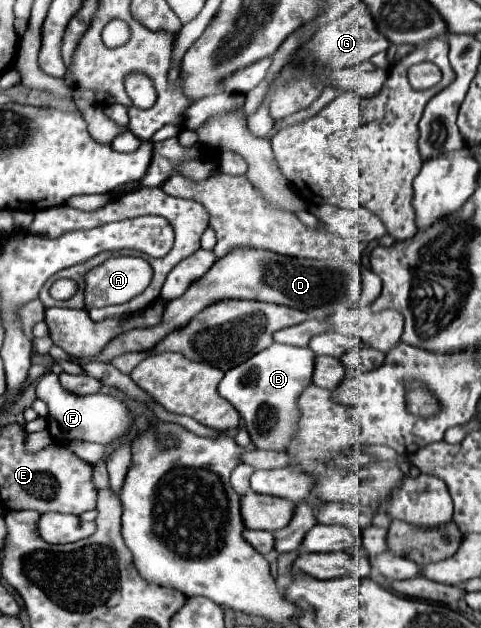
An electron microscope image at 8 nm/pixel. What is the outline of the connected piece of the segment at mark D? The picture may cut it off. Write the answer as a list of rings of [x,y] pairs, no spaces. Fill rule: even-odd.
[[[252,249],[232,251],[232,255],[218,259],[212,265],[212,269],[202,279],[192,283],[182,297],[178,297],[166,305],[164,321],[160,325],[148,327],[148,329],[130,329],[130,331],[114,337],[100,351],[100,355],[86,357],[86,359],[72,357],[72,361],[82,367],[92,361],[110,363],[114,357],[130,353],[130,351],[150,351],[150,349],[154,349],[154,345],[158,341],[162,341],[168,335],[168,331],[172,333],[172,331],[184,327],[184,323],[194,319],[202,309],[206,309],[212,303],[224,301],[224,299],[250,299],[250,301],[276,303],[276,305],[286,305],[292,309],[308,311],[316,319],[326,319],[332,315],[332,311],[328,311],[328,309],[330,307],[334,309],[334,305],[338,301],[342,301],[346,297],[346,293],[348,293],[348,275],[344,271],[336,269],[334,265],[330,267],[326,261],[308,263],[304,259],[276,255],[272,251],[252,251]],[[258,273],[262,275],[262,279],[258,279]]]

